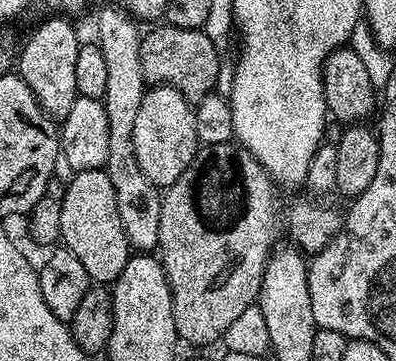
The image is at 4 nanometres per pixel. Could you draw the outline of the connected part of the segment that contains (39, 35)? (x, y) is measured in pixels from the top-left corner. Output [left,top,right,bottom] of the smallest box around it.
[17,19,81,121]

